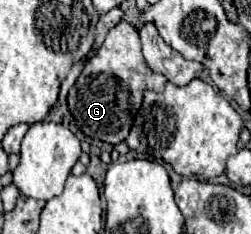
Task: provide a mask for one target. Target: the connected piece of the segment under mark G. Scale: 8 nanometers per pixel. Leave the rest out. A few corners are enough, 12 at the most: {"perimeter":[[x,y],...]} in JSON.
{"perimeter":[[120,22],[70,88],[86,136],[126,140],[144,90],[166,78]]}

